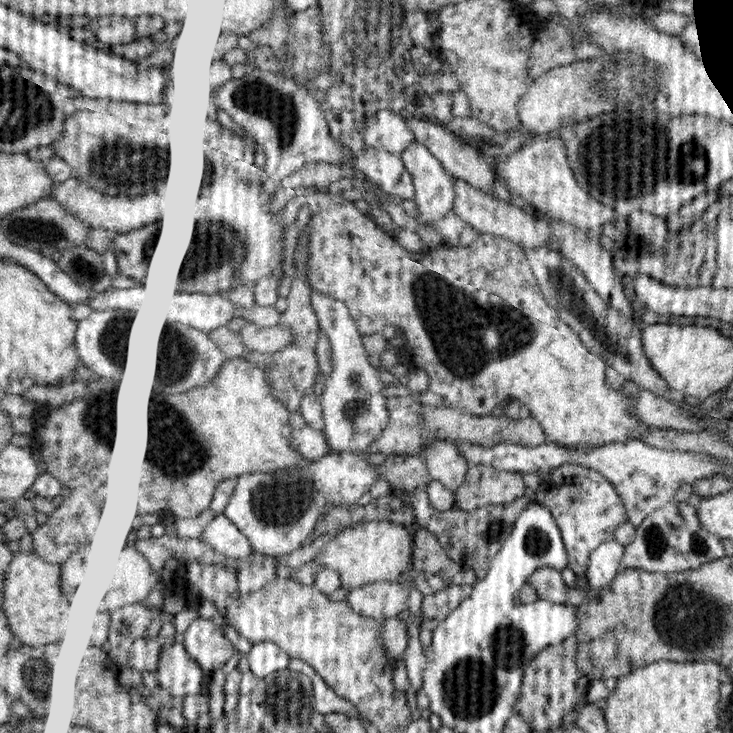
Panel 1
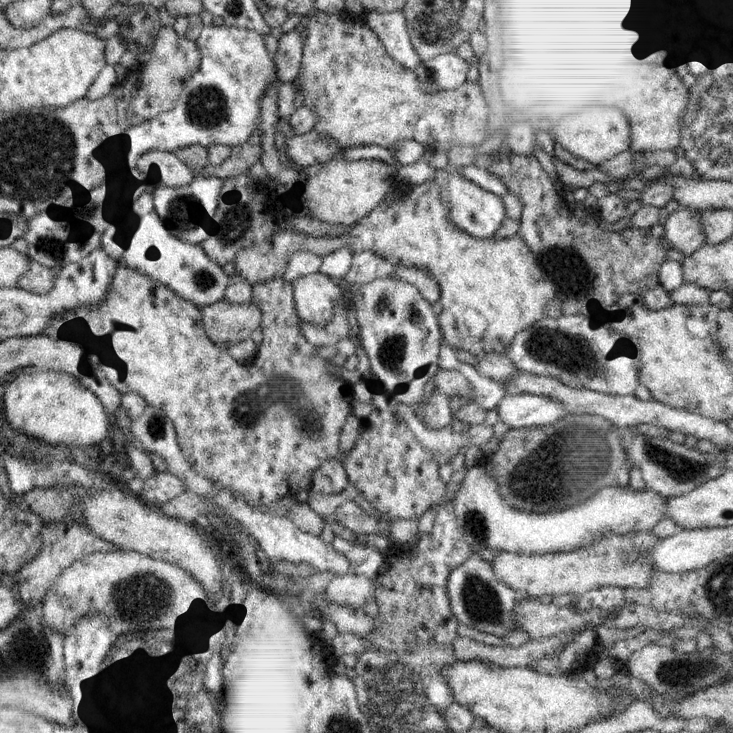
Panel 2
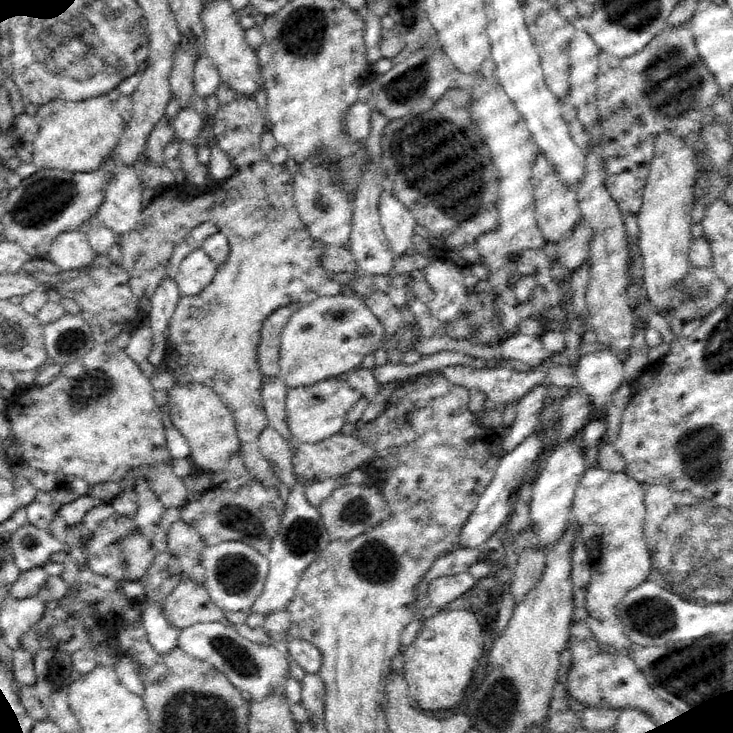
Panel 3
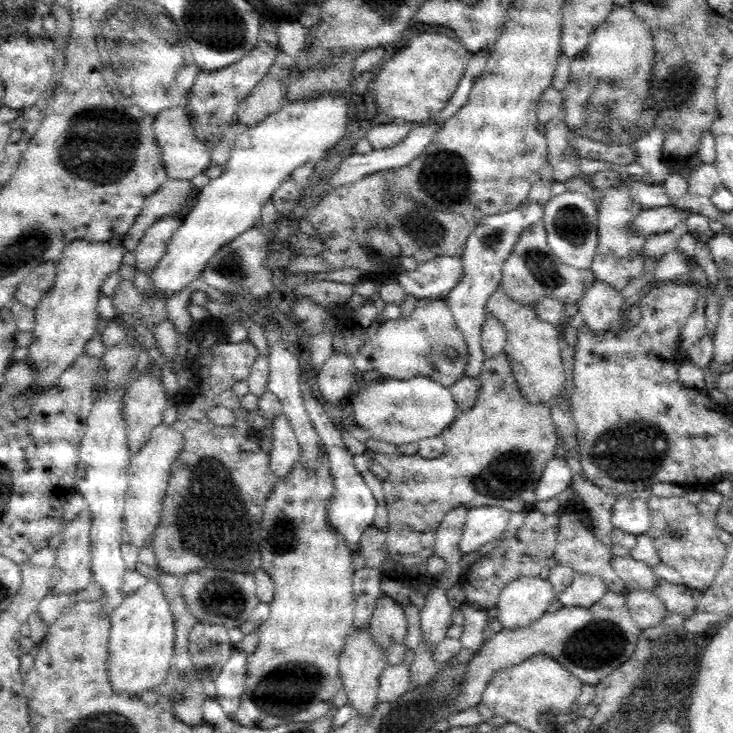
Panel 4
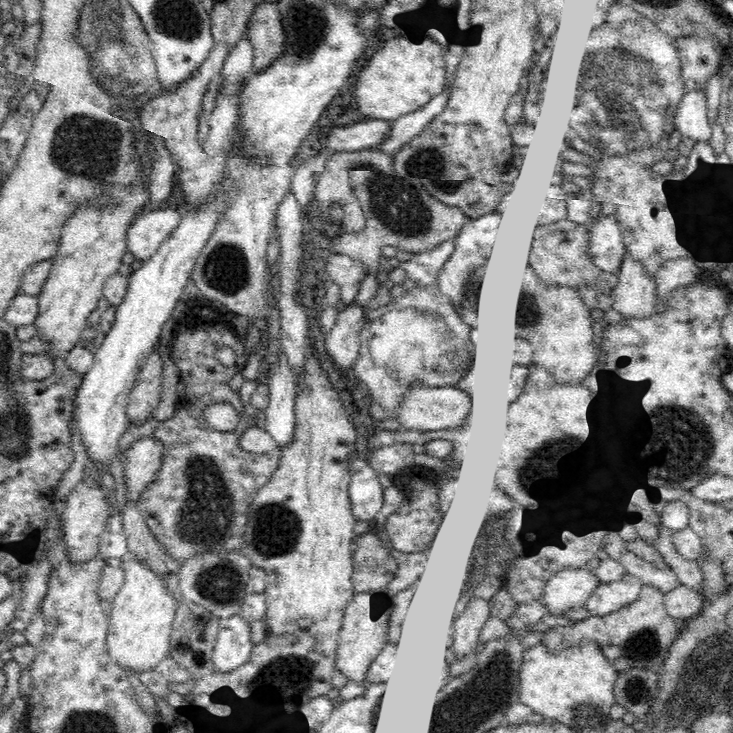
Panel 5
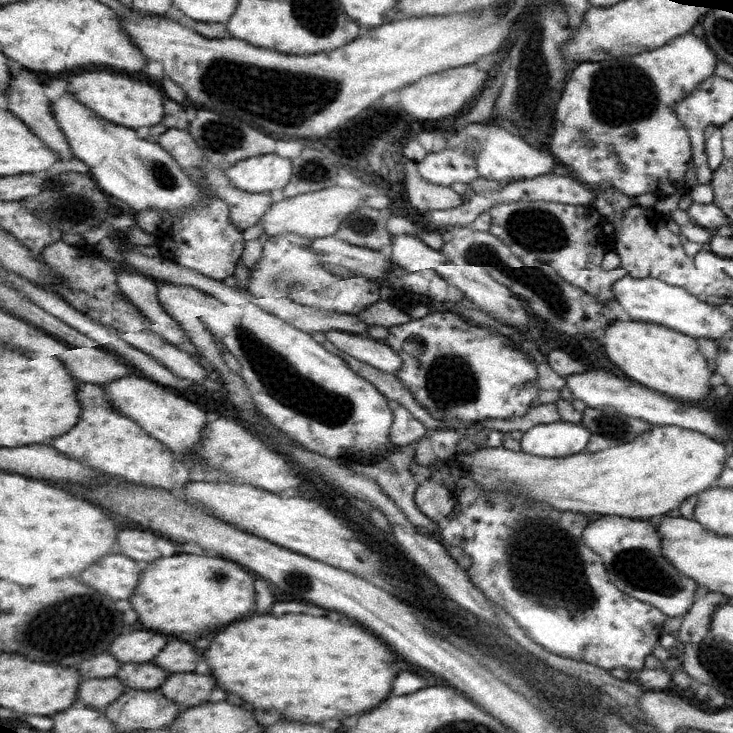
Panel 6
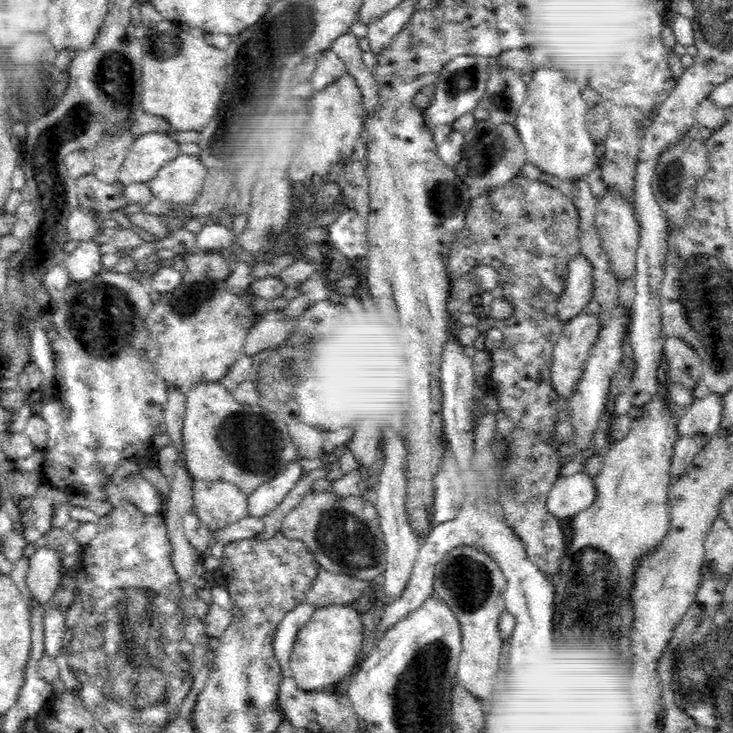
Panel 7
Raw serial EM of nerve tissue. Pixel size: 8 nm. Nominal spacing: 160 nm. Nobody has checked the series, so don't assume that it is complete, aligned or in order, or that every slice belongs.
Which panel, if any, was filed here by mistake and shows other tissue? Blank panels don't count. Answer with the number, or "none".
6

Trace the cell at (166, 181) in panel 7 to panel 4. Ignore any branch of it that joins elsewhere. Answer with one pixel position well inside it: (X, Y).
(522, 603)

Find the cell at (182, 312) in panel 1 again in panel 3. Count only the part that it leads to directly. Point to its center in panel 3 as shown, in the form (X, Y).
(397, 222)

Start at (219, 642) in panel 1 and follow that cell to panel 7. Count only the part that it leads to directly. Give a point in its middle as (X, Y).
(148, 153)

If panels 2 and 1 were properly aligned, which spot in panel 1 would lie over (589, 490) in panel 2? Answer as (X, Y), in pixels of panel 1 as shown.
(155, 219)

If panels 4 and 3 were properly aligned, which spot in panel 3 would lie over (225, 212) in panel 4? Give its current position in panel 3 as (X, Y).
(559, 449)

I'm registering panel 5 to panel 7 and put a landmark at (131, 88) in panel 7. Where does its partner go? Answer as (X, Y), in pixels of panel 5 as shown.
(621, 666)

